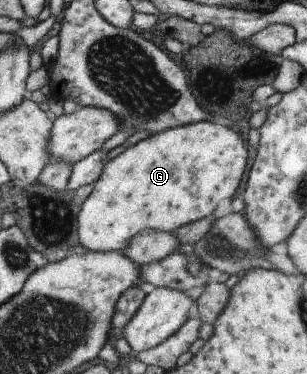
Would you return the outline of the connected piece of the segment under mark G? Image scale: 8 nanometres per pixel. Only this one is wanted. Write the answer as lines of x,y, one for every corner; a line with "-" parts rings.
210,119
147,136
102,166
97,180
91,184
91,192
80,204
77,213
77,242
93,252
121,252
133,236
155,228
151,224
159,224
156,230
172,233
179,226
193,220
211,218
217,202
233,199
245,172
245,162
247,151
241,137
229,125
224,127

